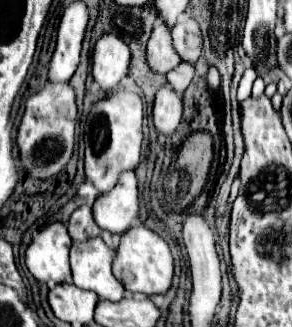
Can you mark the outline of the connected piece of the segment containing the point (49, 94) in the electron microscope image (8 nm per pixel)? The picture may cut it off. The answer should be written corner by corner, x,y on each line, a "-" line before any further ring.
47,82
25,102
25,114
17,132
19,156
25,172
33,178
51,178
69,162
75,146
77,96
69,82

